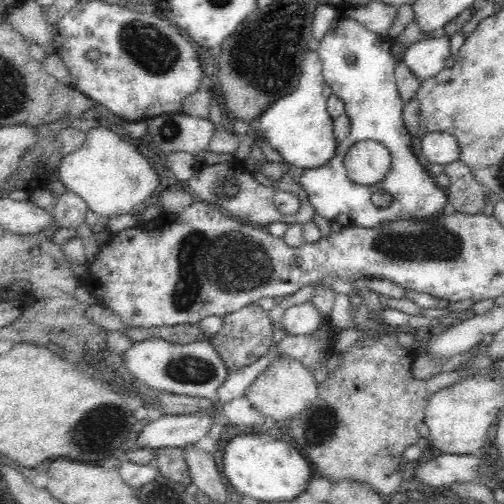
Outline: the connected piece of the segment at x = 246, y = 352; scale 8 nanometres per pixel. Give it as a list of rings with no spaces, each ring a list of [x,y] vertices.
[[[252,303],[242,306],[240,310],[235,310],[223,316],[223,323],[220,330],[213,335],[211,343],[218,351],[220,358],[226,363],[228,368],[242,368],[252,364],[257,358],[264,356],[268,350],[274,346],[269,311]]]

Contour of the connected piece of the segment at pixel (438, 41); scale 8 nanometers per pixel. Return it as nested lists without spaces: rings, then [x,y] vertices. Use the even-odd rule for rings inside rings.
[[[439,33],[436,37],[412,43],[403,56],[403,64],[422,82],[444,69],[449,56],[449,38]]]

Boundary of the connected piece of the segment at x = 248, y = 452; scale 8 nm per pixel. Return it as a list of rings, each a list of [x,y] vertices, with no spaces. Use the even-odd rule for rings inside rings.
[[[244,433],[232,438],[223,451],[224,476],[239,495],[264,502],[289,501],[296,498],[312,478],[310,462],[298,453],[289,438],[267,442],[258,434]]]

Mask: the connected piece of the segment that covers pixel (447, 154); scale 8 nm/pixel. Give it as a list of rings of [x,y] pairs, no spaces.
[[[432,131],[422,135],[421,153],[430,164],[444,166],[459,159],[460,147],[452,134]]]

